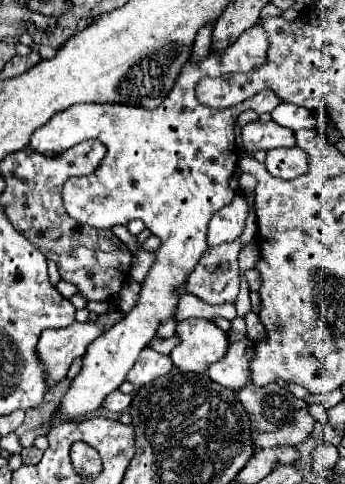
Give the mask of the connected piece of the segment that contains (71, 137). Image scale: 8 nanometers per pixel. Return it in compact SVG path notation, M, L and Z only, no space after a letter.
M255 25L225 51L209 49L205 59L197 63L187 61L161 107L145 109L117 103L83 103L53 115L45 125L33 131L29 147L41 155L63 153L83 139L99 139L109 149L95 173L89 177L70 178L63 185L63 205L75 221L95 229L111 229L115 225L127 225L133 219L141 219L145 227L161 239L155 265L141 285L137 305L89 345L83 357L83 369L63 395L59 405L61 413L51 419L49 427L95 411L103 403L105 395L119 389L125 381L143 347L155 337L159 323L175 315L179 301L175 289L187 283L189 273L207 249L207 223L211 215L223 205L229 205L235 195L235 191L229 189L229 177L233 175L239 158L235 119L247 109L259 115L271 113L281 103L275 91L265 89L245 103L213 111L197 103L193 95L195 85L203 77L251 71L261 67L265 57L265 31Z

